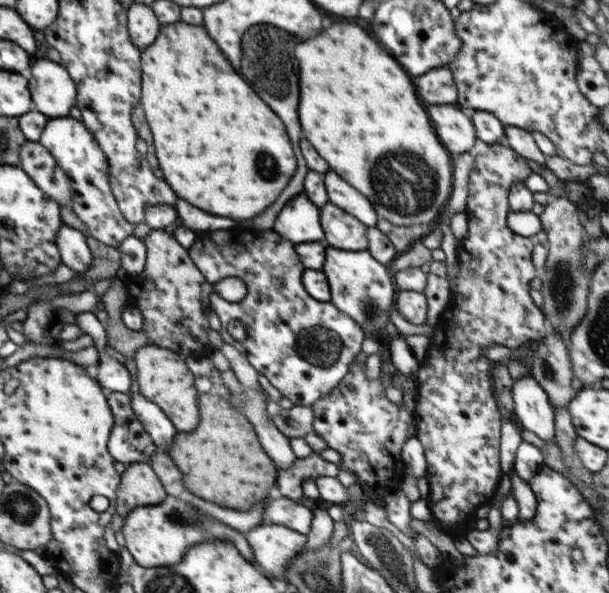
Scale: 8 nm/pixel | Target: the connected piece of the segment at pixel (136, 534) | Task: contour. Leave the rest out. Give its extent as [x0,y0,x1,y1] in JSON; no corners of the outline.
[121,495,263,573]

